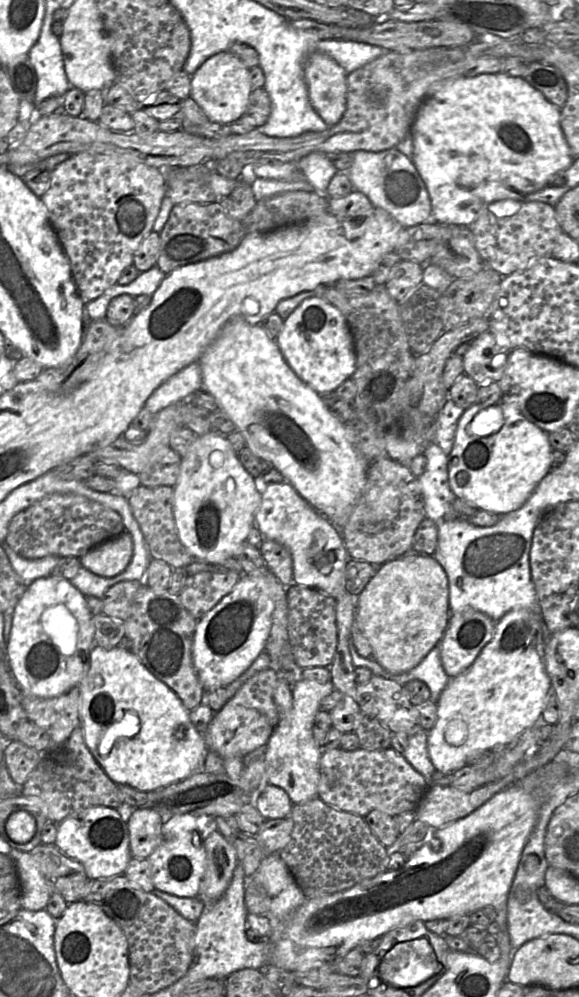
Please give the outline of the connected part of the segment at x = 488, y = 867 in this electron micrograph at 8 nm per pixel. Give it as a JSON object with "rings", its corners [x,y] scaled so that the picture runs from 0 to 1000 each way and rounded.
{"rings":[[[893,786],[883,787],[877,790],[857,795],[845,802],[841,802],[832,808],[819,812],[810,817],[796,821],[791,821],[781,824],[779,826],[753,831],[746,842],[739,846],[725,850],[715,856],[715,858],[701,864],[699,868],[694,871],[680,874],[667,873],[653,877],[651,879],[644,881],[630,882],[594,894],[580,895],[560,900],[530,902],[525,905],[525,907],[522,907],[492,924],[482,924],[473,920],[470,920],[468,918],[461,918],[472,929],[470,937],[461,942],[470,947],[463,966],[466,968],[472,968],[475,970],[485,971],[499,975],[530,974],[541,970],[547,970],[549,968],[556,968],[563,965],[573,965],[579,961],[592,960],[599,955],[603,955],[606,952],[615,951],[622,946],[642,943],[646,941],[658,941],[670,934],[682,932],[686,930],[696,930],[712,924],[775,922],[782,919],[803,918],[803,917],[810,918],[813,915],[832,912],[834,910],[845,908],[845,909],[851,909],[858,916],[857,924],[862,929],[862,935],[857,937],[857,943],[864,952],[862,967],[865,967],[865,970],[869,971],[869,975],[872,976],[872,982],[874,982],[884,961],[891,955],[891,953],[886,953],[881,948],[877,925],[876,925],[876,902],[877,902],[877,897],[883,887],[886,885],[896,867],[900,856],[917,835],[921,834],[927,825],[933,803],[934,803],[934,799],[931,799],[931,797],[910,794],[903,792],[900,789],[893,788]]]}

